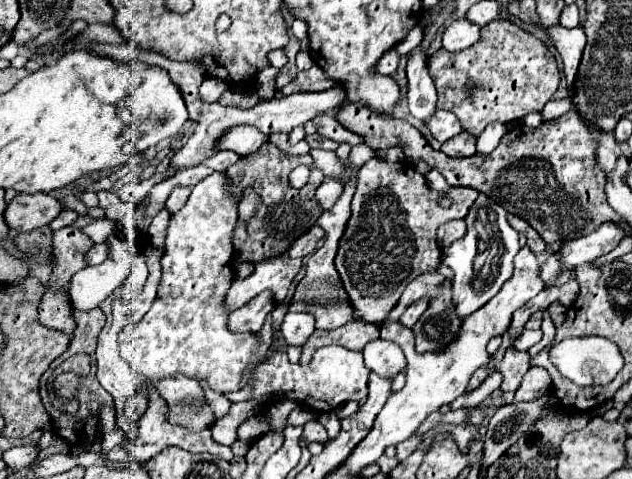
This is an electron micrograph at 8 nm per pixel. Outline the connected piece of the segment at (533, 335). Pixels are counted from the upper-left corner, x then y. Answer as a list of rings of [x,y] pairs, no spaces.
[[[524,330],[522,332],[522,336],[514,342],[514,348],[516,350],[528,350],[530,346],[534,346],[536,342],[540,342],[540,338],[542,338],[542,332],[540,330]]]

